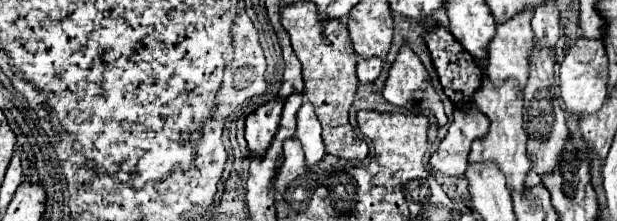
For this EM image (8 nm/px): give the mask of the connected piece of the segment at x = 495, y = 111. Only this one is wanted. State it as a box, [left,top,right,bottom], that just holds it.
[468,62,530,190]

